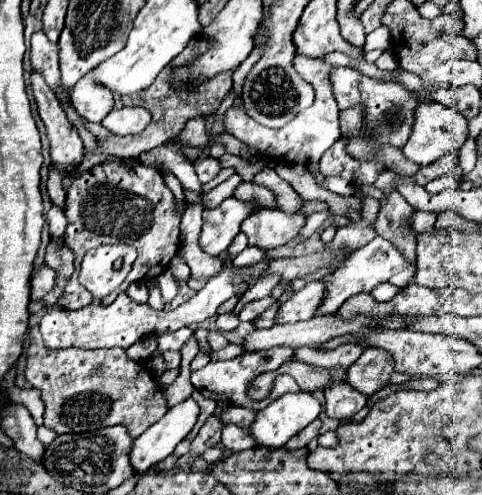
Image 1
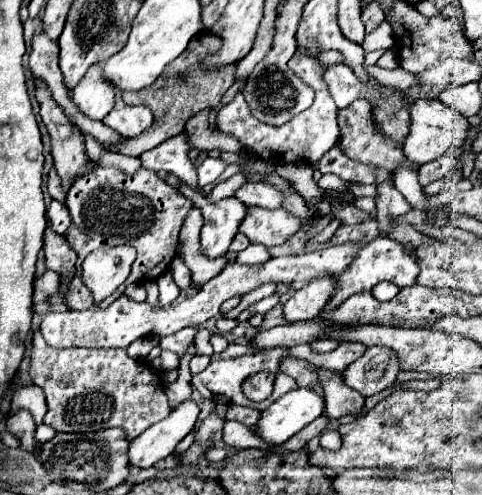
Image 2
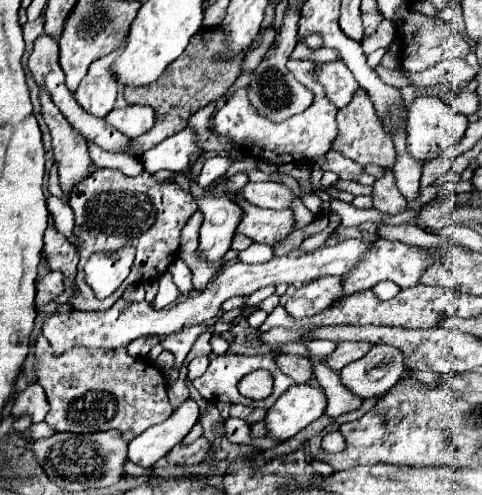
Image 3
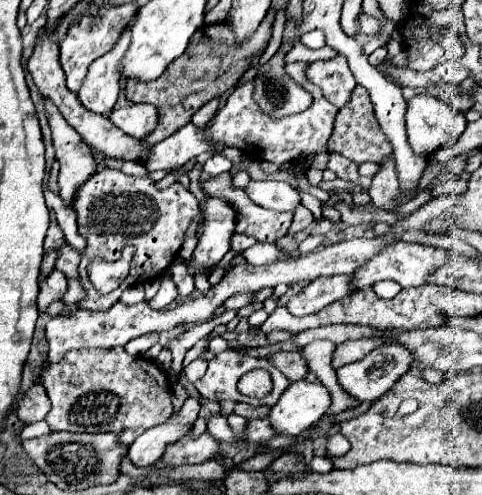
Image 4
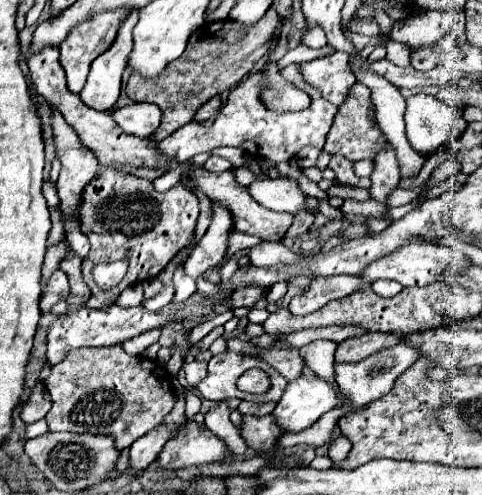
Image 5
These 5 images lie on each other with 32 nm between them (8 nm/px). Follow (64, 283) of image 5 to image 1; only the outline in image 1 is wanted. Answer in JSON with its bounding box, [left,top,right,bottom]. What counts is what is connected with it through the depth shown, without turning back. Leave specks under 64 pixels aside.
[32,266,56,302]

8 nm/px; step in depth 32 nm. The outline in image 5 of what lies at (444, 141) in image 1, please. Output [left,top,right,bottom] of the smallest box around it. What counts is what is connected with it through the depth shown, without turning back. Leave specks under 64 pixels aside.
[404,94,466,154]

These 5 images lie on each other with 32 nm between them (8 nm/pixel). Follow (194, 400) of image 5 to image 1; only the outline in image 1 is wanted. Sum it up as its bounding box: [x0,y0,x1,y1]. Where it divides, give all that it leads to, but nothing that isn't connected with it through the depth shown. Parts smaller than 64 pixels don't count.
[130,398,198,472]

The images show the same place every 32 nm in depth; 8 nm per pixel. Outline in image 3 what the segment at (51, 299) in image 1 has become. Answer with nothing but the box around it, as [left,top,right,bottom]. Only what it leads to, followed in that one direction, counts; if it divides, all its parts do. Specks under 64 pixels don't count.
[44,222,78,304]

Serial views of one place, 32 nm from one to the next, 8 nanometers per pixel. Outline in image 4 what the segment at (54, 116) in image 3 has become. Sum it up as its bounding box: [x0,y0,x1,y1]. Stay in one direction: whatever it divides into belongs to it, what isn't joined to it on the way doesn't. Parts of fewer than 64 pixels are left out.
[46,100,98,208]

